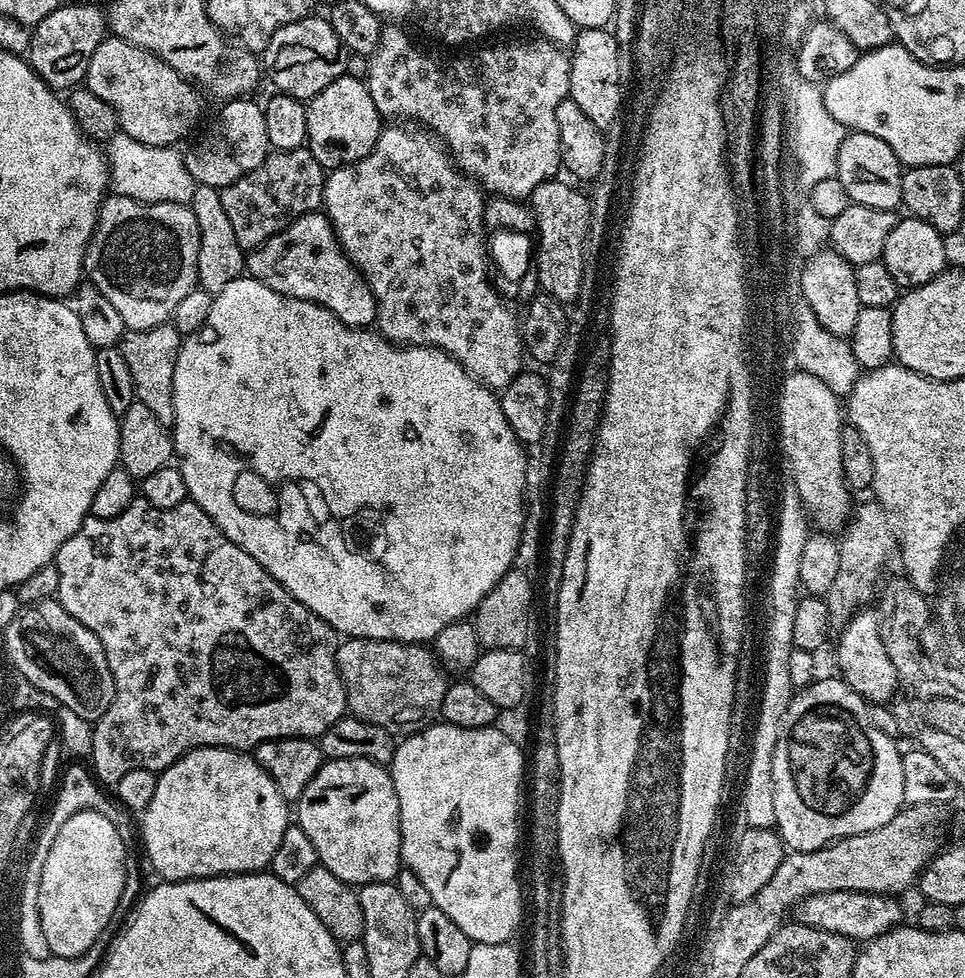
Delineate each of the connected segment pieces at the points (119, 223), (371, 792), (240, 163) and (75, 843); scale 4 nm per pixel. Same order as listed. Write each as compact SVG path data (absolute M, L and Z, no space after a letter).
M115 194L105 195L104 203L100 205L100 213L96 219L96 225L92 231L92 237L88 243L88 249L84 255L84 272L87 279L98 290L102 290L103 296L118 309L119 316L122 317L125 329L137 332L138 330L150 330L159 324L166 324L171 321L174 314L174 306L190 294L190 290L197 287L196 267L198 266L198 222L194 218L191 207L188 204L175 204L174 202L154 202L146 204L142 200L135 200L129 196L117 196Z
M328 760L318 774L310 778L310 786L294 801L295 827L310 838L317 861L330 874L338 874L347 884L363 886L395 881L402 867L400 855L400 803L394 790L392 773L383 764L372 760Z
M236 97L233 100L225 101L221 108L223 109L208 132L188 152L186 150L183 155L187 172L191 174L197 184L219 189L234 183L238 178L249 173L250 170L256 169L270 151L265 112L259 101L256 103L249 97Z
M79 812L70 818L66 818L66 823L62 825L62 830L58 830L58 838L54 838L54 846L50 846L50 854L46 854L46 866L42 866L42 882L40 883L40 893L38 894L38 910L40 911L40 921L42 922L42 934L46 934L46 946L49 953L62 958L74 958L86 954L90 946L99 936L108 932L108 923L114 914L114 906L118 906L118 898L122 898L124 889L124 857L126 855L126 845L122 838L118 838L118 830L114 830L114 822L97 812Z

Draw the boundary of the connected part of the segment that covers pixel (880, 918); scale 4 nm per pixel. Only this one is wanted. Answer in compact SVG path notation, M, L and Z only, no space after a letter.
M834 890L830 894L810 894L802 902L792 907L791 919L823 932L833 932L853 942L876 940L890 929L897 927L904 916L899 899L883 896L877 892L847 892Z

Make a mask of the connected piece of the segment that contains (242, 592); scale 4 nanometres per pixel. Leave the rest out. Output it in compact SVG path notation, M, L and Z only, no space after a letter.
M137 498L132 501L130 506L126 506L126 510L122 510L122 514L118 514L118 518L98 518L97 516L89 514L85 516L79 530L70 538L66 538L66 542L62 542L62 546L56 552L54 563L58 570L58 590L56 591L56 596L61 606L74 618L78 618L78 622L82 622L82 626L86 626L86 630L90 630L94 633L98 638L98 642L102 642L102 650L106 654L106 662L110 666L110 674L112 675L112 701L106 710L106 714L102 714L100 719L95 721L92 729L92 751L90 753L90 761L92 760L92 764L90 763L90 768L101 785L114 786L118 782L118 778L122 778L122 774L127 774L129 770L150 770L151 772L159 774L163 772L164 769L169 768L175 760L180 760L187 752L193 752L196 748L252 750L255 749L257 744L261 744L267 740L281 740L287 736L318 738L327 728L334 726L334 722L338 722L346 714L348 699L344 693L344 683L340 677L340 671L336 668L337 632L329 628L326 621L322 618L318 618L306 606L302 606L302 602L295 600L257 560L250 558L250 554L246 554L246 550L242 550L234 542L230 542L226 538L226 534L222 534L222 530L218 530L218 526L210 518L210 514L206 514L206 510L202 510L197 504L185 502L174 506L170 510L158 510L158 506L150 506L144 499Z

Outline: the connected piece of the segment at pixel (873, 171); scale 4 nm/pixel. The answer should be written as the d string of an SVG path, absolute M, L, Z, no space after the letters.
M855 130L849 131L838 146L836 154L836 177L846 186L849 201L862 206L874 206L878 210L896 210L901 207L902 178L904 173L900 160L882 142L882 138L874 138L874 134L866 134Z

